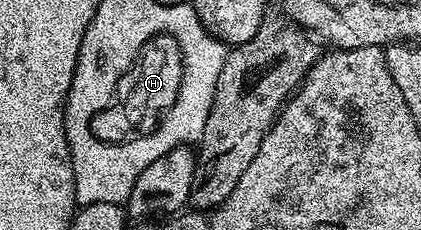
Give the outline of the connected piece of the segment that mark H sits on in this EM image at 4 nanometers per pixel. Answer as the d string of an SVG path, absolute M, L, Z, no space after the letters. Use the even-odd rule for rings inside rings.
M166 33L151 36L142 44L133 66L121 76L109 107L90 119L90 132L98 141L118 144L134 133L145 134L153 131L161 116L174 104L181 81L182 51L174 36Z

